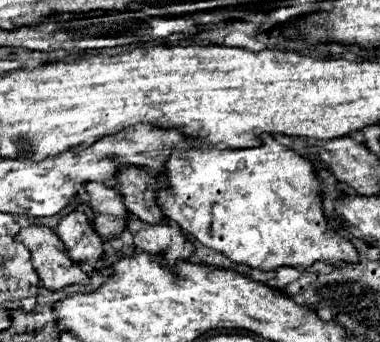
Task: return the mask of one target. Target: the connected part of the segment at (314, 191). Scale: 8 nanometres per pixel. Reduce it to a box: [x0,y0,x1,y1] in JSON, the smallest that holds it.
[161,134,359,270]

